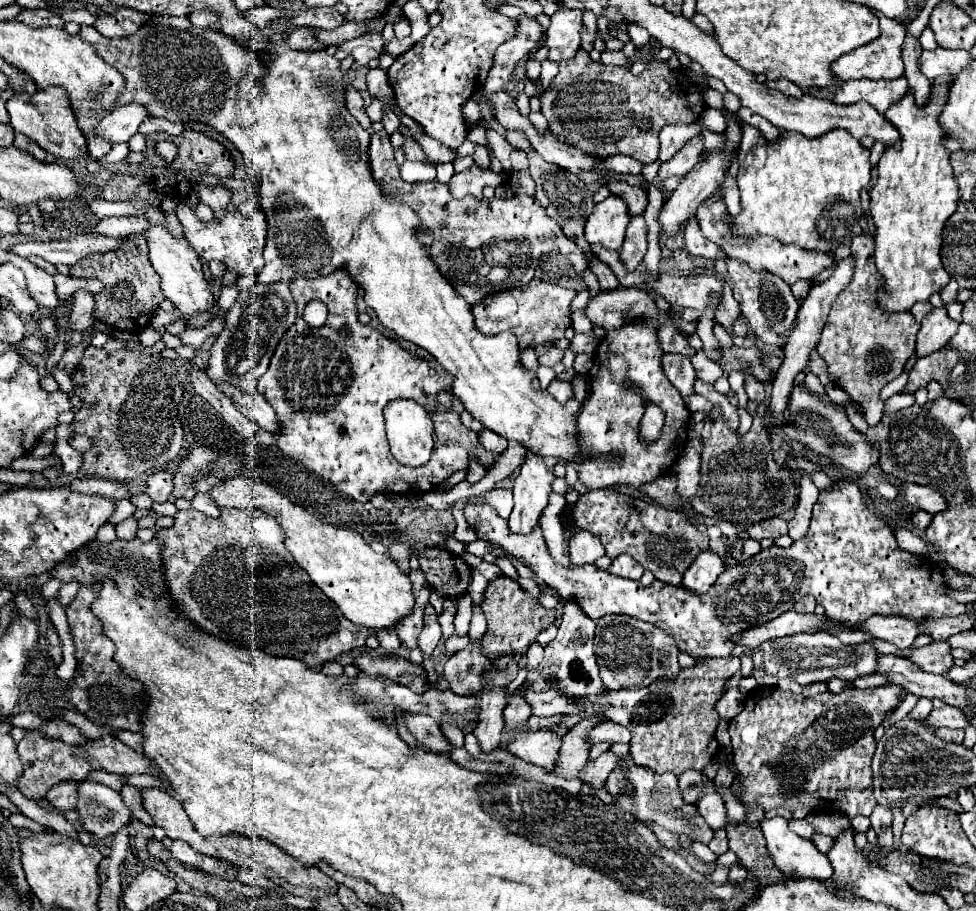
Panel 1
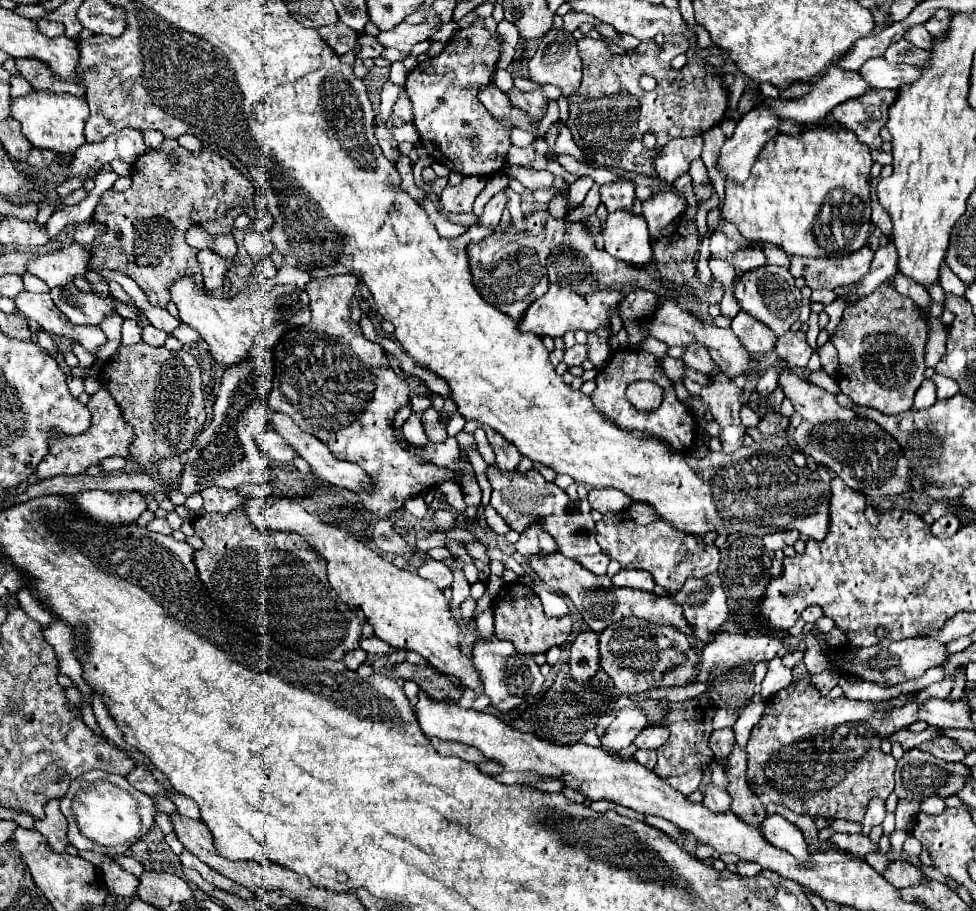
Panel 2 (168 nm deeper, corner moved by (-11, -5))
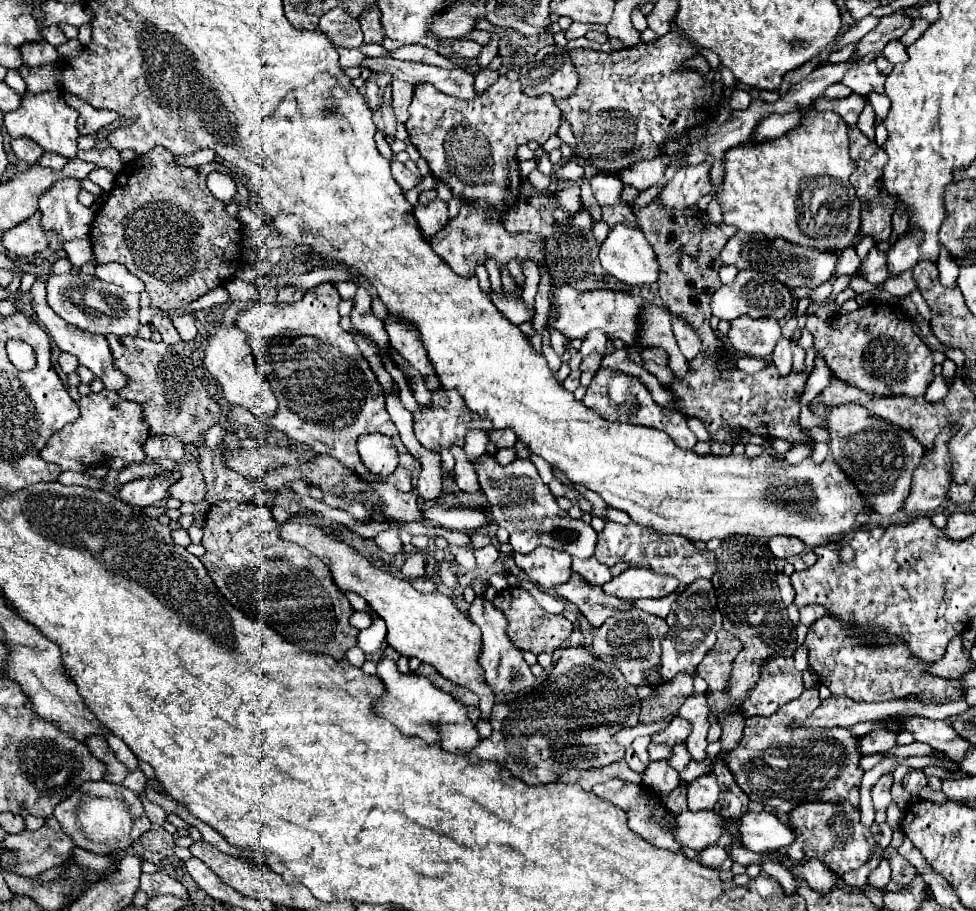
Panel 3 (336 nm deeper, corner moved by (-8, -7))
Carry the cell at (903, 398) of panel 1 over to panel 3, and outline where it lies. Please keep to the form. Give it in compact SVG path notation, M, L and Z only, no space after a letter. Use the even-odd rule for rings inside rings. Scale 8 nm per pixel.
M936 376L936 378L928 384L928 388L926 388L926 392L924 392L924 400L930 402L930 404L940 402L940 400L948 394L948 390L950 390L950 384L948 384L942 376Z

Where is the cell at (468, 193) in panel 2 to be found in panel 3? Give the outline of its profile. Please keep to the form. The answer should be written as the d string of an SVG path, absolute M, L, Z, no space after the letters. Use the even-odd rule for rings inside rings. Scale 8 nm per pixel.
M440 198L432 200L430 204L416 204L414 216L418 226L426 238L432 238L444 224L448 224L448 204Z

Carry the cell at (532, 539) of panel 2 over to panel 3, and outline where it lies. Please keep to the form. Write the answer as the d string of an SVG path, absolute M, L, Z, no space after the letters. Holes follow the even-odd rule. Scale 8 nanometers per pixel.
M538 546L528 554L514 552L516 566L524 570L532 582L544 588L554 588L556 584L564 584L564 580L568 580L572 572L570 560L572 556L568 552L558 552L544 546Z

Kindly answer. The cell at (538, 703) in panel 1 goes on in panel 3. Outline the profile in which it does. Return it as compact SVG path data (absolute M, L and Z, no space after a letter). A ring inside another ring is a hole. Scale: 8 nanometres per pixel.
M682 742L682 744L676 744L676 746L672 748L672 756L668 758L668 764L670 764L676 772L682 772L682 770L688 766L690 760L692 760L692 756L690 756L686 744Z

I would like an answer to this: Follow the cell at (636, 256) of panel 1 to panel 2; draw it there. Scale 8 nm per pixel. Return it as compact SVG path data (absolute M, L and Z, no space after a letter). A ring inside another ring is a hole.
M675 190L659 192L653 198L649 198L647 202L643 202L643 218L649 224L651 236L657 238L659 230L665 224L671 224L679 214L683 214L685 208L687 208L685 198Z

